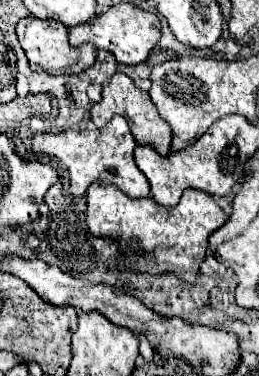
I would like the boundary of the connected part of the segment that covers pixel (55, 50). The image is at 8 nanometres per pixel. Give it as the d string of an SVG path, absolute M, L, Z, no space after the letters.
M23 18L17 24L17 38L21 48L29 58L29 66L33 72L47 72L47 74L79 74L85 68L91 67L96 60L96 47L83 44L75 48L67 44L67 28L57 24L55 20L39 20L39 18Z

